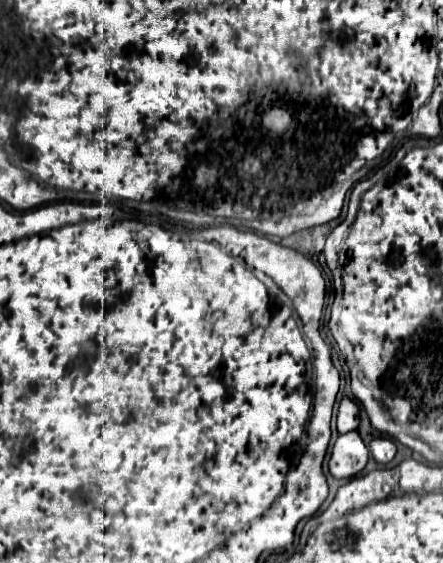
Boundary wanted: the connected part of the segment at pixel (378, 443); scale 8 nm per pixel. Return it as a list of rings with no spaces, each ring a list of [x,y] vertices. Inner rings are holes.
[[[387,437],[373,439],[371,445],[369,445],[369,449],[371,449],[371,455],[373,455],[373,459],[377,463],[389,463],[395,457],[395,453],[397,453],[395,443],[391,439],[387,439]]]

